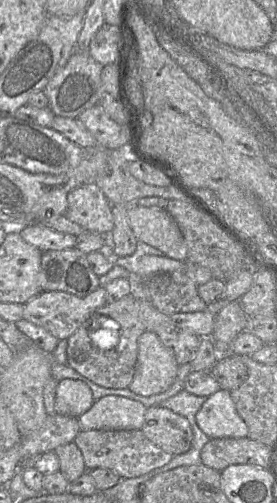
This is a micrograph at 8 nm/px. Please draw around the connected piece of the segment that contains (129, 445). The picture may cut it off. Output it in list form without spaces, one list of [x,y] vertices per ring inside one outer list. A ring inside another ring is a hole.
[[[81,430],[74,443],[82,453],[87,470],[106,468],[123,478],[135,478],[166,465],[171,454],[152,443],[141,430]]]

